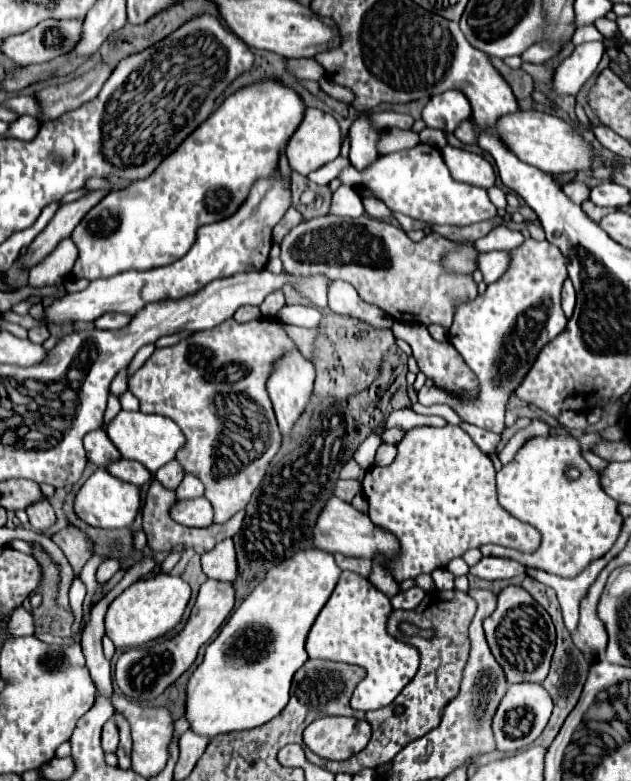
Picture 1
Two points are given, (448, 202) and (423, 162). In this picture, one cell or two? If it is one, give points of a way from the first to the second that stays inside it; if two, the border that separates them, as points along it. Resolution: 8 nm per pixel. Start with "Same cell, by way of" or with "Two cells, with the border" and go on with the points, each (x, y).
Same cell, by way of (445, 204), (438, 192)

